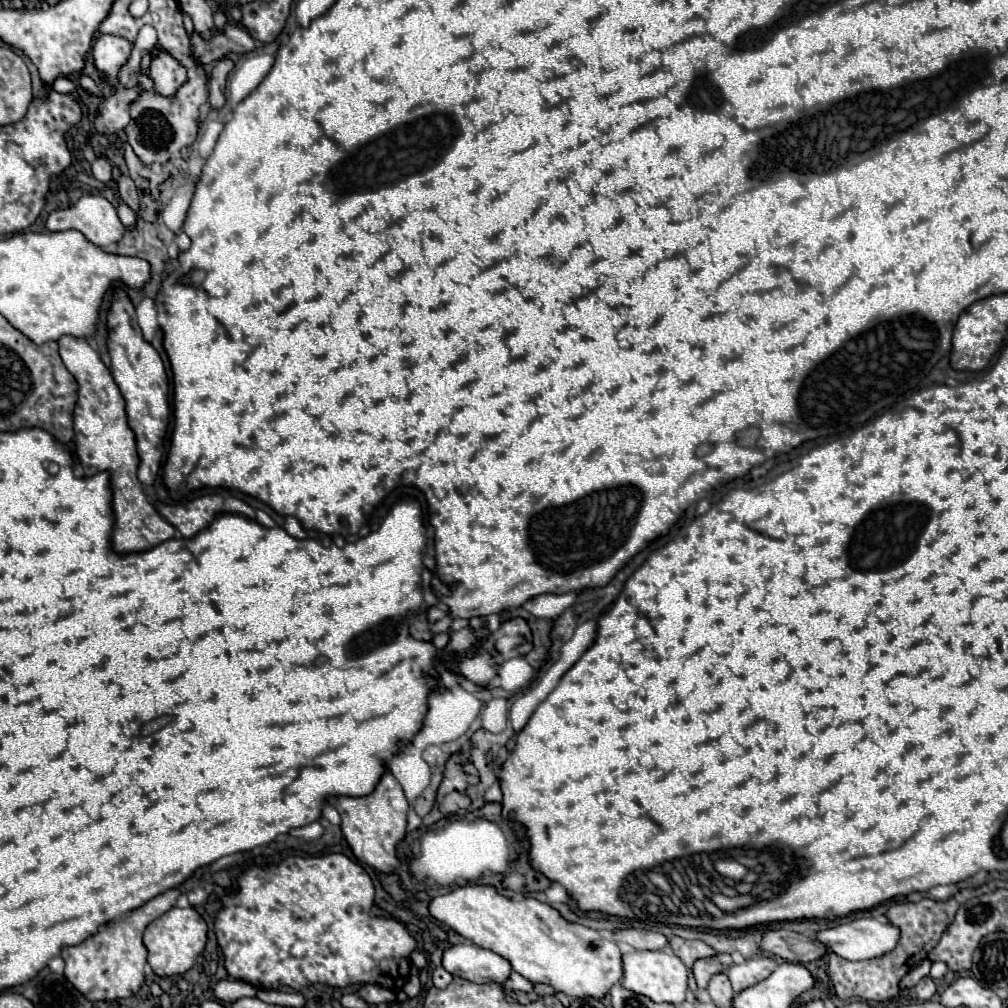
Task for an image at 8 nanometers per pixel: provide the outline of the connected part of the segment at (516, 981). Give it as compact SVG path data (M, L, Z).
M513 972L511 978L505 982L505 990L515 990L515 992L533 992L535 984L531 984L527 978L523 978L521 974Z

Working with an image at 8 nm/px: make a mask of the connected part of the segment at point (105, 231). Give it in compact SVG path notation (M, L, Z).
M83 196L75 206L53 210L45 222L47 230L79 230L95 246L119 242L125 226L121 224L115 206L103 196Z

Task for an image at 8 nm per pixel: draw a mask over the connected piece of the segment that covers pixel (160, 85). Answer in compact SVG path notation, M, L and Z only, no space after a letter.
M159 50L151 58L151 66L145 74L153 80L153 88L159 96L173 98L177 90L187 82L187 68L179 64L167 50Z

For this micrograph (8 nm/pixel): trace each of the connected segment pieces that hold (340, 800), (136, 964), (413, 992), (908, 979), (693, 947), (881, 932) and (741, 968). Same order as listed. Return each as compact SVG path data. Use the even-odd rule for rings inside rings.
M385 768L385 774L381 776L379 784L375 786L375 790L367 796L361 798L349 798L349 796L337 796L331 800L333 806L337 808L337 812L343 816L341 822L341 830L353 850L353 854L381 870L381 872L393 872L399 868L399 860L397 860L397 844L399 840L403 840L405 836L405 826L407 826L407 810L409 810L409 802L403 794L403 788L399 786L399 780L391 774L389 768Z
M171 888L143 906L127 912L119 920L113 920L99 928L95 936L89 936L77 946L65 946L61 956L65 960L65 978L89 1000L117 1000L129 998L135 994L143 980L145 980L145 964L147 964L147 948L143 944L143 932L149 922L165 914L169 908L175 906L177 898L181 896L179 888Z
M413 975L407 980L403 991L408 995L408 997L414 998L420 995L422 991L422 985L418 975Z
M925 958L919 966L915 966L915 968L901 980L901 988L913 988L921 978L929 976L929 970L931 970L931 960Z
M669 938L669 946L673 948L673 952L685 962L685 966L688 968L688 985L693 992L697 990L697 984L692 972L693 962L695 960L701 960L701 958L711 958L715 956L717 952L713 948L709 948L705 942L701 940L683 940L683 938Z
M859 918L817 934L817 940L827 944L835 954L855 962L891 952L899 938L901 930L895 924L875 918Z
M761 956L761 958L749 958L743 964L731 966L731 970L727 972L727 976L731 980L733 992L739 994L741 990L745 990L749 986L755 986L757 982L765 980L775 968L777 968L775 960L771 960L767 956Z

